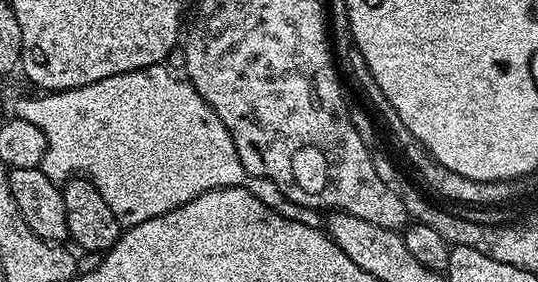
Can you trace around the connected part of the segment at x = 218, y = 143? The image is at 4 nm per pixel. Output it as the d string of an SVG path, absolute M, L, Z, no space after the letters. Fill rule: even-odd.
M145 67L71 91L20 100L17 118L32 121L46 138L43 173L59 185L75 177L89 179L108 201L108 209L122 229L160 217L218 187L243 187L268 209L292 221L313 224L313 210L288 201L272 181L247 173L224 121L216 117L189 79L177 79L168 68Z

